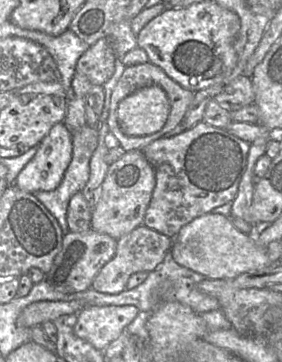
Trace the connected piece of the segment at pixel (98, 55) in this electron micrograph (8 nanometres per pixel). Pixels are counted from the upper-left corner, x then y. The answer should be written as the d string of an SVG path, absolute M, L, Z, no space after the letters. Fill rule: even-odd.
M104 37L90 45L81 55L75 70L84 75L92 85L103 86L114 73L116 58L110 39Z

